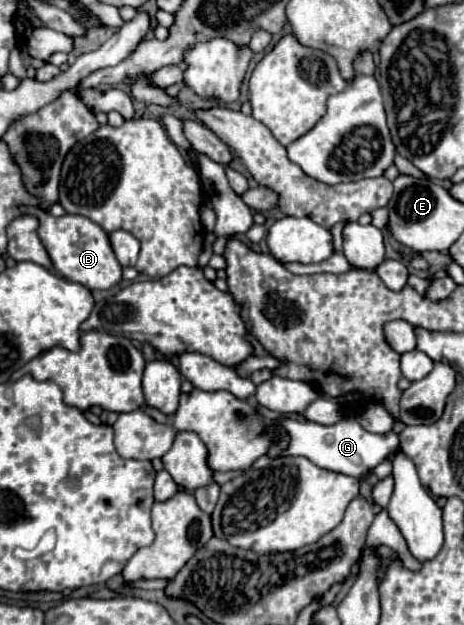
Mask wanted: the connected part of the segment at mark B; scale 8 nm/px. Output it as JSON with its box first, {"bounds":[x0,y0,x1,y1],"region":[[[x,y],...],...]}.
{"bounds":[19,206,121,290],"region":[[[20,206],[19,210],[23,214],[39,218],[39,238],[51,256],[53,268],[61,276],[65,276],[71,282],[79,282],[91,290],[93,288],[105,290],[121,282],[121,264],[115,260],[109,236],[107,232],[103,232],[103,228],[99,228],[99,224],[77,214],[63,214],[55,218],[38,207]]]}

